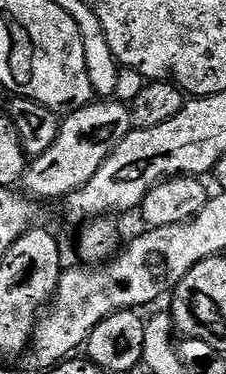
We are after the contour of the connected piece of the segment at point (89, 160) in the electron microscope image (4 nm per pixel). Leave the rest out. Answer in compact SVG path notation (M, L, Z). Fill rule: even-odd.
M101 99L82 109L72 110L62 120L55 143L51 143L51 147L47 147L43 155L32 158L26 164L24 192L33 199L42 197L45 201L60 202L79 187L91 183L95 171L103 167L111 151L115 151L115 147L123 143L123 139L133 128L132 108L118 99Z

